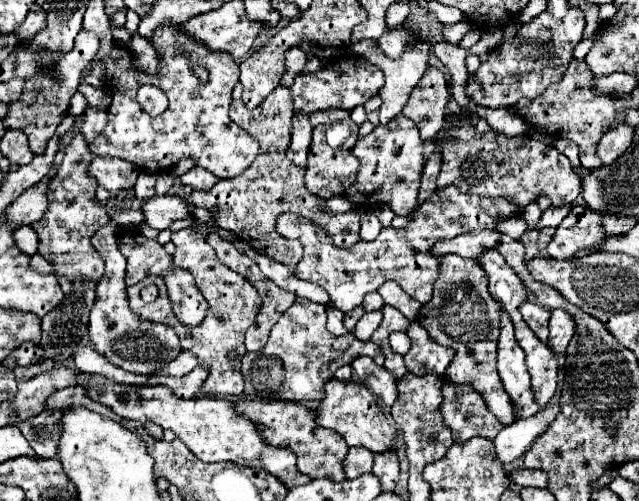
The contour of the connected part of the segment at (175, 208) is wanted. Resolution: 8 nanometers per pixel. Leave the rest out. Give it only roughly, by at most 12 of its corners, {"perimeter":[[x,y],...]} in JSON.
{"perimeter":[[154,196],[142,204],[144,220],[156,230],[190,218],[180,196]]}

